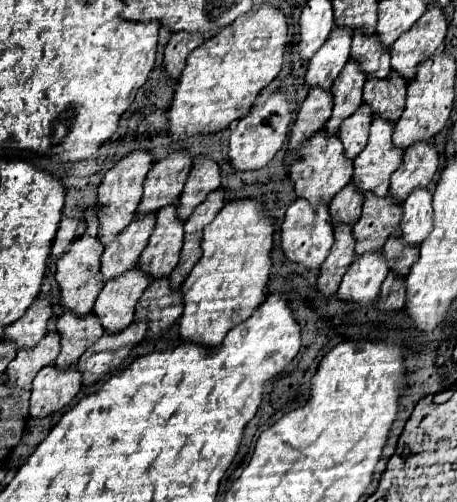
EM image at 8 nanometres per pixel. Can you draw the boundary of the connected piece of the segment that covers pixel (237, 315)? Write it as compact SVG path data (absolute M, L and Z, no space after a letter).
M237 198L227 200L221 212L215 216L215 220L205 228L203 232L203 256L183 282L183 296L185 296L185 310L179 318L179 334L183 340L203 342L207 346L219 346L229 328L239 324L243 318L247 318L257 304L265 298L267 282L269 282L269 270L273 266L271 250L273 250L273 232L275 232L275 220L255 198Z

